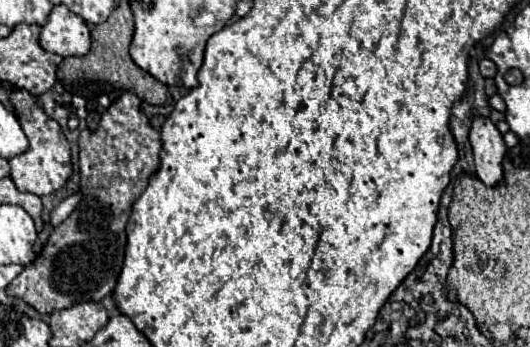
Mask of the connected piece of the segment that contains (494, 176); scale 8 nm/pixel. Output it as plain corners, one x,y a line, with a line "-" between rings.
476,118
470,128
470,144
474,150
476,176
486,186
496,186
502,180
502,160
506,144
490,118

